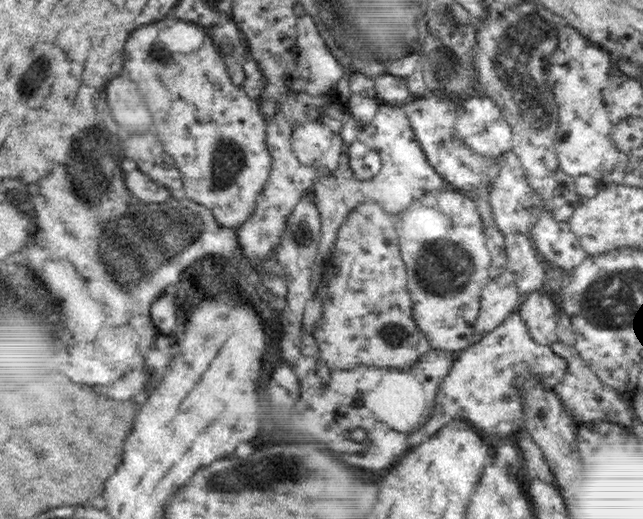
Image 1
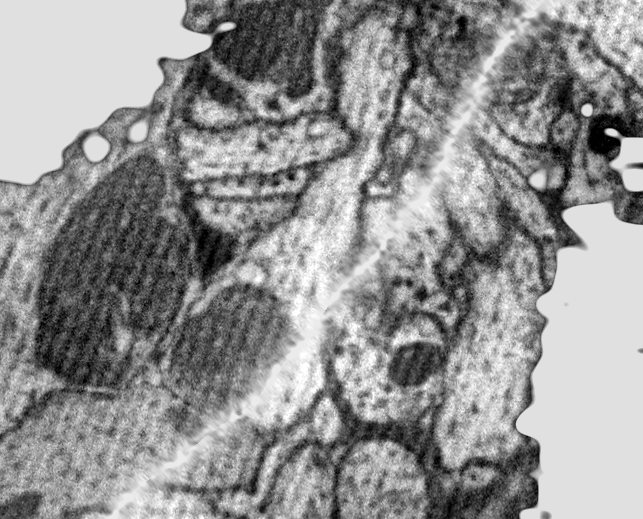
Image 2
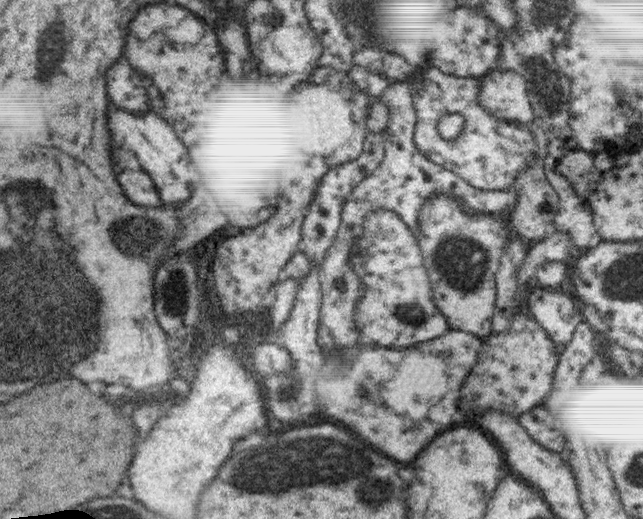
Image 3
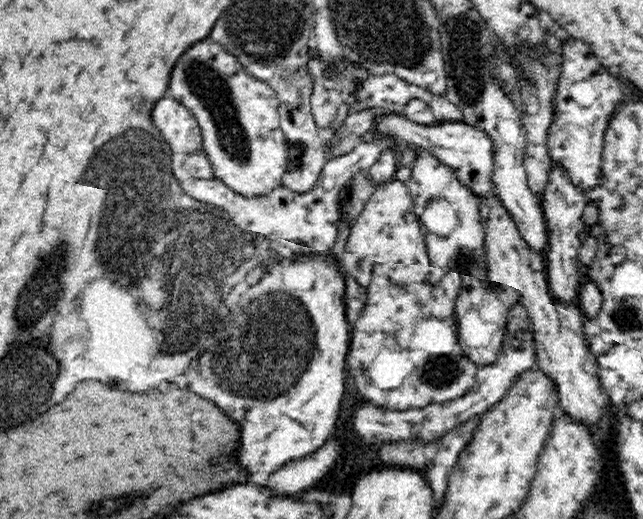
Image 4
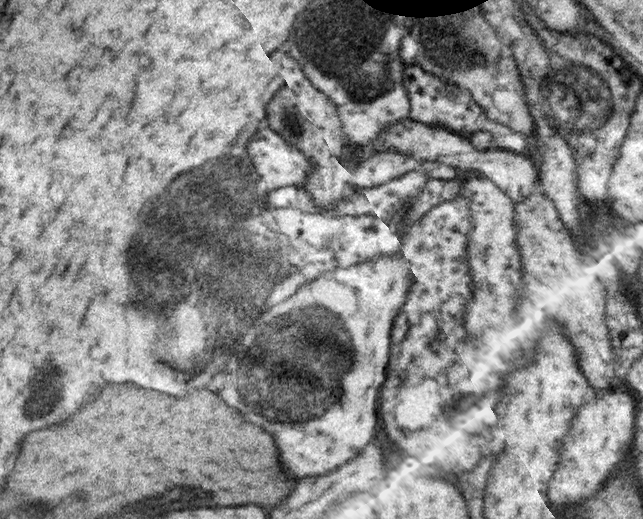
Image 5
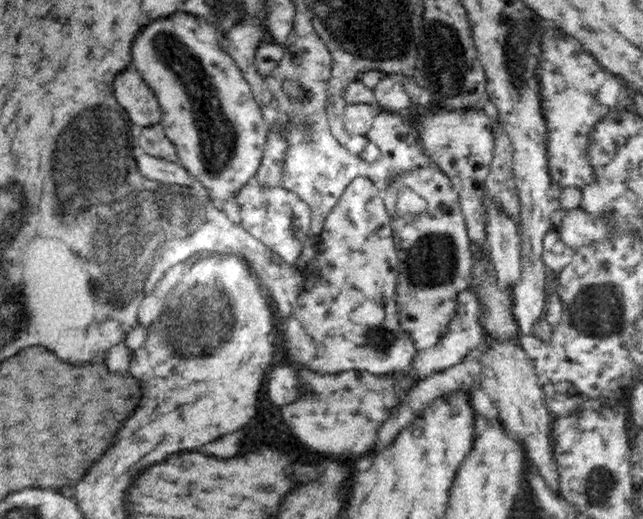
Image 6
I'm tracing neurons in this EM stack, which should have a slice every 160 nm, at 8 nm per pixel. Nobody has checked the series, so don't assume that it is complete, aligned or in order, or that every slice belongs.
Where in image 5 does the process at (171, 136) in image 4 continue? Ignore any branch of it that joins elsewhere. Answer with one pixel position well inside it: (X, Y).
(280, 166)

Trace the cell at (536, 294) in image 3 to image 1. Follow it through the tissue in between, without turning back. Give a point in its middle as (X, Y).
(541, 315)

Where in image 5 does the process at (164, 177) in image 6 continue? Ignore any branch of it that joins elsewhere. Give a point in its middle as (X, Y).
(337, 243)

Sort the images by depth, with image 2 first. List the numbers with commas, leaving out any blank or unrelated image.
2, 5, 4, 6, 1, 3

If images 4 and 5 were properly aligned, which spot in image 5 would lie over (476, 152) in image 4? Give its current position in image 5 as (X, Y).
(531, 179)

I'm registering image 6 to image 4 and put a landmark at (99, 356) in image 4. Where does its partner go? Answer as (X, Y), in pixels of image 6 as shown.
(40, 320)

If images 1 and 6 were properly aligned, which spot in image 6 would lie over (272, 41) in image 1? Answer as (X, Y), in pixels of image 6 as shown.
(269, 32)

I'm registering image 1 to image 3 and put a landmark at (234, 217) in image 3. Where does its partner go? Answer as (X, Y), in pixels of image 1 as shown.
(216, 226)

